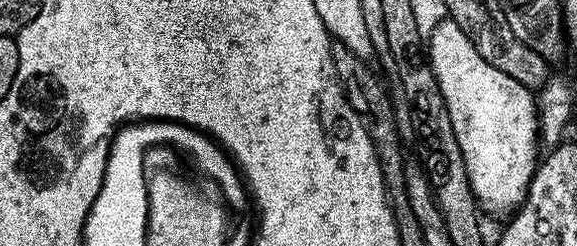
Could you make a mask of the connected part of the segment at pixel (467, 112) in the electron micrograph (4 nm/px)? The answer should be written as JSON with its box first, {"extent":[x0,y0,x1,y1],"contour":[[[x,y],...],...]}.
{"extent":[428,19,540,213],"contour":[[[444,19],[428,34],[428,60],[436,75],[436,83],[444,95],[448,119],[452,119],[452,131],[460,151],[464,155],[464,167],[472,183],[472,191],[483,210],[506,213],[517,210],[526,199],[526,190],[534,178],[536,168],[536,145],[540,143],[540,114],[536,108],[536,97],[527,86],[504,75],[492,63],[488,63],[476,51],[468,35],[455,23]]]}

